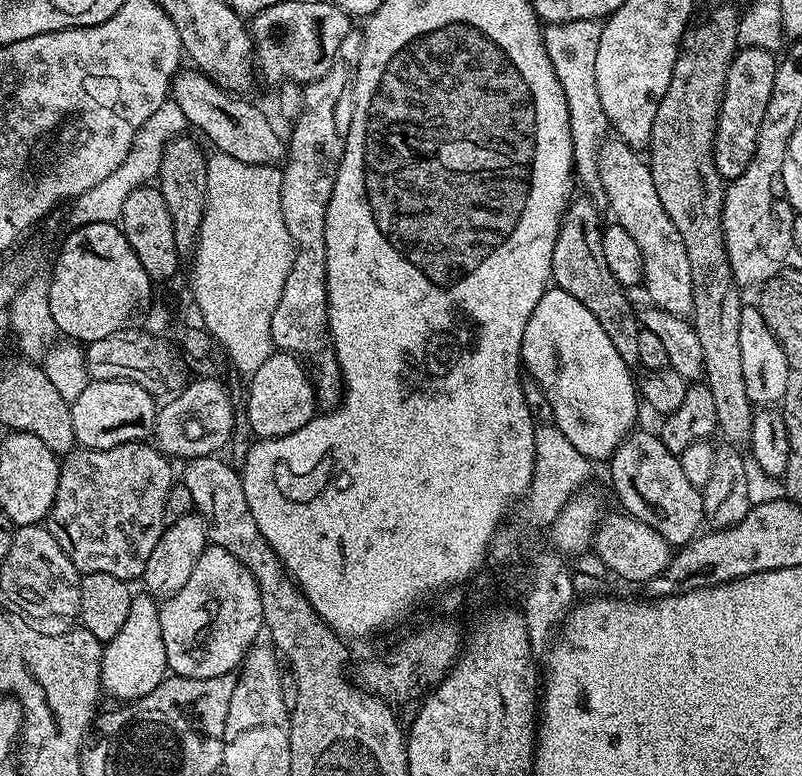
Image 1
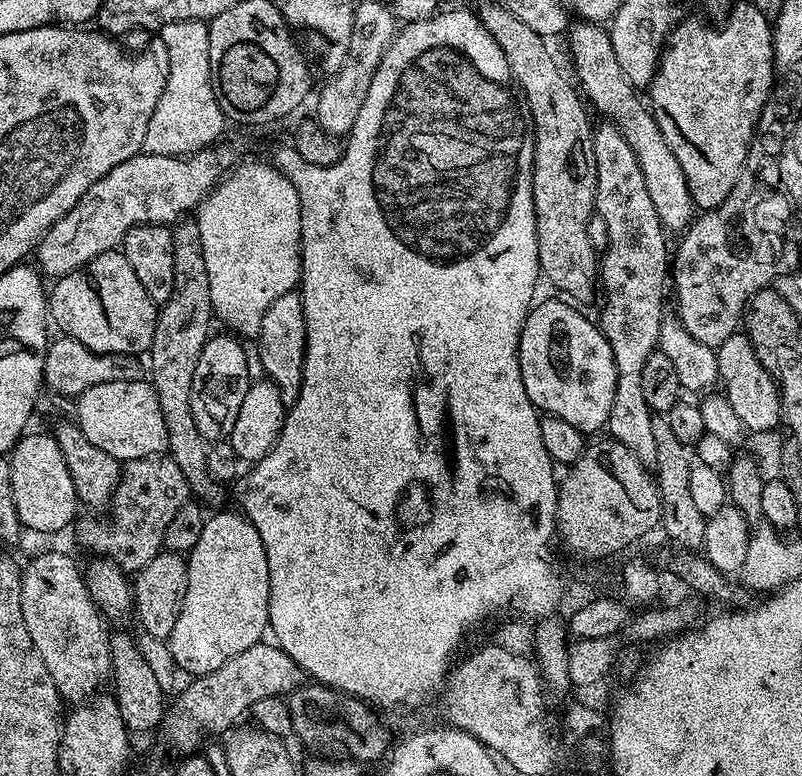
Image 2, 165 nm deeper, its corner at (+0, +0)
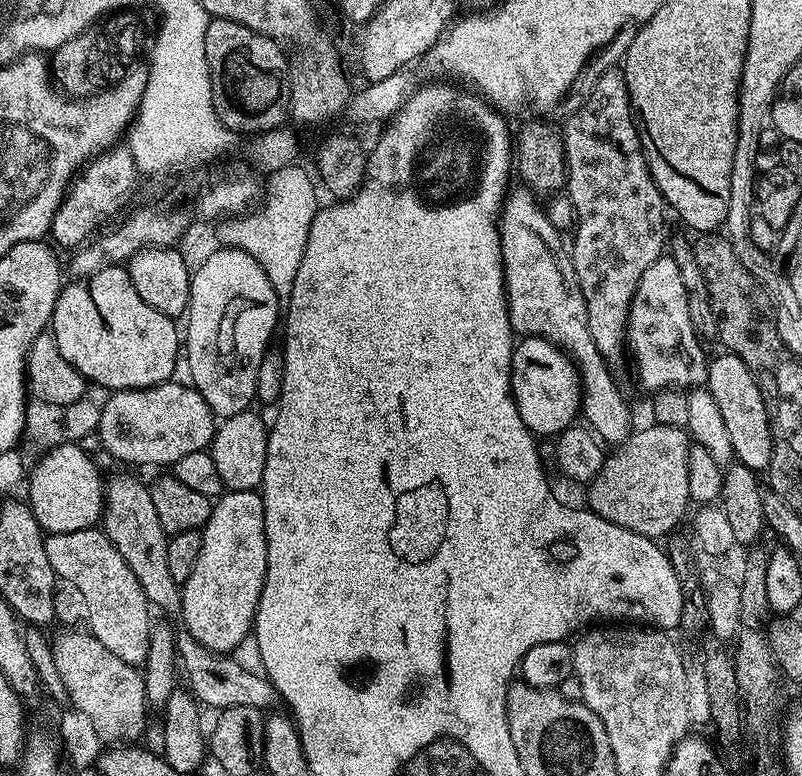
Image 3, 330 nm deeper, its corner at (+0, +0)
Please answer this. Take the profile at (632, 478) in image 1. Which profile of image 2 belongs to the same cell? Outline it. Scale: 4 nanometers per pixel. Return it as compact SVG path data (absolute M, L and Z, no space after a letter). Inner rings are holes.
M611 122L597 123L592 133L594 162L597 163L597 196L595 215L606 218L606 234L608 235L608 246L603 249L602 255L599 257L599 287L602 289L602 300L604 296L604 305L600 308L600 316L598 315L598 323L601 330L604 331L605 338L610 342L610 346L614 350L614 366L616 367L616 385L614 386L614 406L610 406L610 418L606 425L606 432L611 439L622 442L622 446L626 446L635 456L640 459L645 466L651 465L655 458L655 440L653 435L653 427L651 426L651 418L654 413L646 406L646 398L642 394L642 369L646 367L646 358L650 358L652 352L657 351L660 342L660 323L666 319L666 312L660 307L664 304L664 284L666 288L666 277L670 272L670 244L666 239L666 233L660 224L658 214L654 210L654 202L650 202L650 193L646 191L646 178L642 178L642 166L638 166L638 158L634 158L634 150L630 150L630 142L626 142L626 138L622 138L622 134L618 130L618 126Z

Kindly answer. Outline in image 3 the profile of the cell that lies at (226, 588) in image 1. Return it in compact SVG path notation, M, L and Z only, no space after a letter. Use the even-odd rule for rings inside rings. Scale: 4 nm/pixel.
M242 490L241 492L230 492L225 491L222 496L219 497L213 503L212 513L210 514L210 518L204 524L202 529L202 550L198 553L198 563L194 566L194 571L190 573L190 578L186 578L186 582L182 585L182 591L180 594L180 616L182 617L182 627L186 630L190 630L190 634L202 645L204 648L208 648L211 652L219 652L221 654L232 654L235 653L235 648L239 646L240 643L243 642L244 639L249 639L250 633L253 631L254 625L256 623L256 607L258 606L258 602L262 598L262 590L264 589L264 579L266 578L266 570L268 569L268 543L266 542L266 526L264 525L264 497L261 495L259 491L251 492L250 490Z

